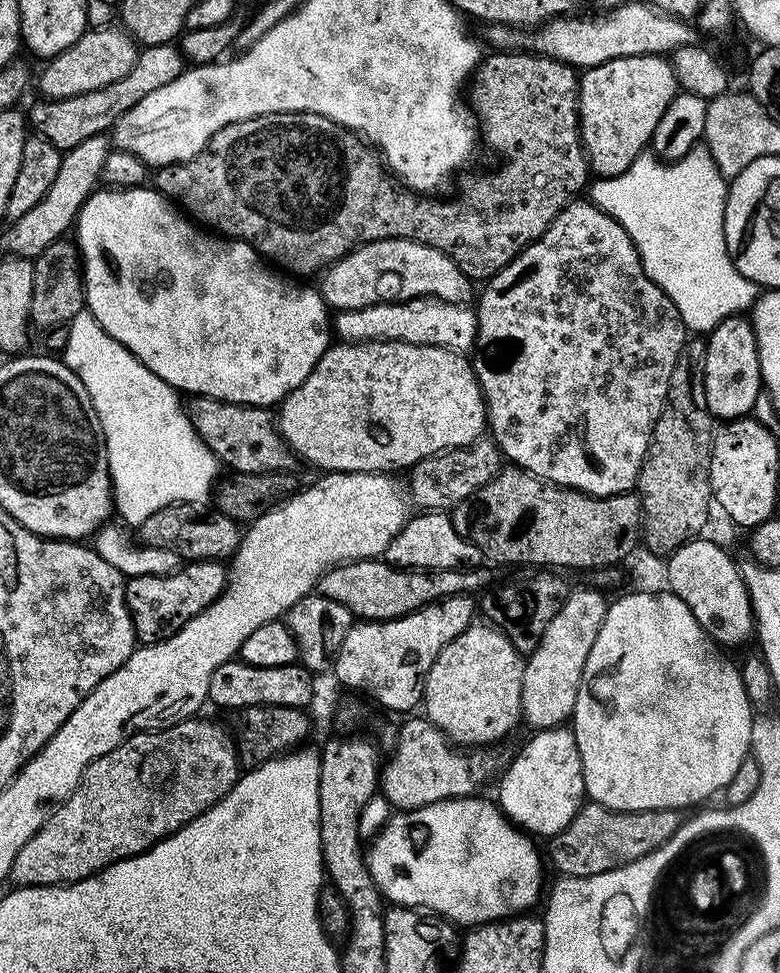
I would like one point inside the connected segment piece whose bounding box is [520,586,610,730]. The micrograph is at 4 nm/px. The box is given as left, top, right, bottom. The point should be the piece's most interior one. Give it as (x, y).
(552, 673)

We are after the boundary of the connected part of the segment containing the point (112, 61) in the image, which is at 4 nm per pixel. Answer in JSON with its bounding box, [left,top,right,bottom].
[38,26,138,100]

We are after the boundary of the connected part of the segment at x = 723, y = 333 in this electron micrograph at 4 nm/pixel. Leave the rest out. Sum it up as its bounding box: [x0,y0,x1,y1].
[705,314,762,422]

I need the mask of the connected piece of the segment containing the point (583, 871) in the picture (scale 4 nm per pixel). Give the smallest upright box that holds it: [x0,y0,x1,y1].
[546,802,681,876]

